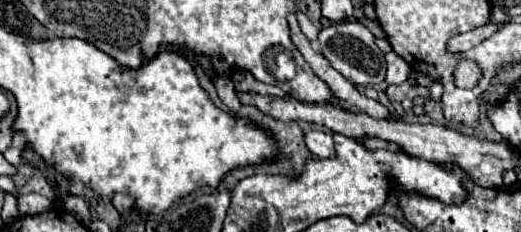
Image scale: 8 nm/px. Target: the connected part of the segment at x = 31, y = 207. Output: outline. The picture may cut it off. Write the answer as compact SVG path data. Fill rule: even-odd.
M20 194L18 208L20 208L20 216L32 216L32 214L40 214L44 210L50 210L52 202L40 194Z

